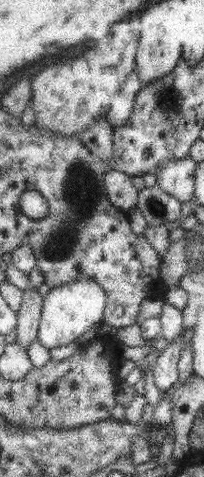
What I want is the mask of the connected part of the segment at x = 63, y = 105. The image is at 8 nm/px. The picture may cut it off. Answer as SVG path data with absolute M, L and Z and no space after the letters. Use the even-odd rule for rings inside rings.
M134 17L100 39L84 53L44 65L42 71L32 76L32 97L35 124L43 130L65 136L75 136L87 128L97 117L109 111L117 91L134 71L134 57L140 37L140 17ZM126 49L126 51L114 51Z

